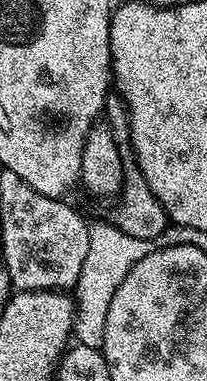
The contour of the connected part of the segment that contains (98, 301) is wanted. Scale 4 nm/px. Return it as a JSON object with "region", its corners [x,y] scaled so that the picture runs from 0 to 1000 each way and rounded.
{"region":[[[440,577],[425,596],[420,677],[406,680],[386,732],[372,735],[357,756],[362,835],[348,879],[372,903],[488,919],[522,806],[541,795],[560,759],[614,727],[618,711],[696,680],[696,672],[787,654],[763,643],[763,619],[821,622],[821,606],[802,596],[739,627],[671,627],[594,612],[546,583],[517,577],[512,583]]]}

